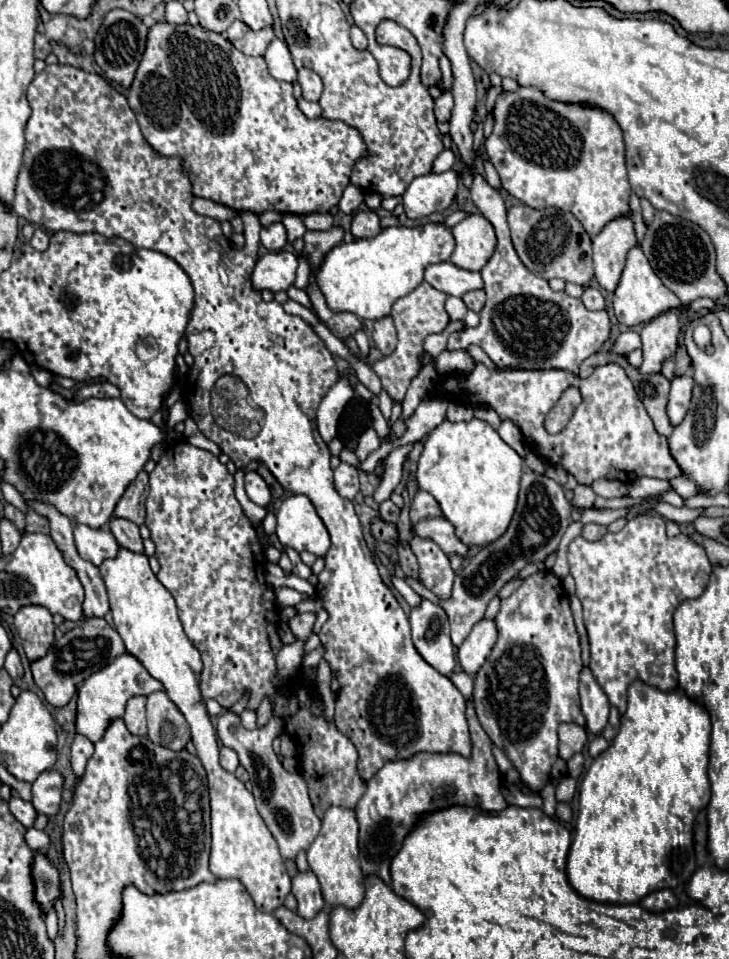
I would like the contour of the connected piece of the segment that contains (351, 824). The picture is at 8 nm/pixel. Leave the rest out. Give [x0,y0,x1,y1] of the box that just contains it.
[307,806,365,908]

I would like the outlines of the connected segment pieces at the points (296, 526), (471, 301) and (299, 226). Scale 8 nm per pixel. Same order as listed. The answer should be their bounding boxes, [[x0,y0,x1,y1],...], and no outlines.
[[277,496,331,556],[463,290,485,312],[281,214,307,244]]

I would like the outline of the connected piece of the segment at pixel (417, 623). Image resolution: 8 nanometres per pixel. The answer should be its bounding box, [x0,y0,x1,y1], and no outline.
[409,600,457,676]

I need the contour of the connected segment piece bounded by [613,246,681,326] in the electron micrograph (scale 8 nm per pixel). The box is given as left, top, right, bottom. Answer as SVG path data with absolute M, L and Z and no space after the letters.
M639 246L631 248L627 254L627 264L625 264L621 282L613 294L613 308L615 308L617 320L625 326L637 326L643 322L651 322L659 314L680 306L679 298L659 280L659 276L653 272L653 268L651 268L649 260L645 258L645 254L641 252L641 248Z

